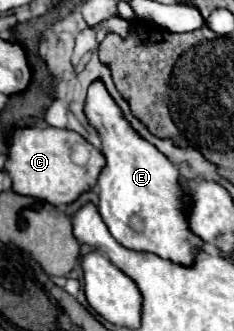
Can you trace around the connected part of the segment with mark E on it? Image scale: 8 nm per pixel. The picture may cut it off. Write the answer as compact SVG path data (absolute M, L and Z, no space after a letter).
M101 81L89 87L85 111L89 123L99 131L107 159L99 175L99 213L111 235L127 249L155 253L177 265L193 265L205 241L185 221L185 201L181 201L181 185L177 185L181 173L177 167L133 131Z

